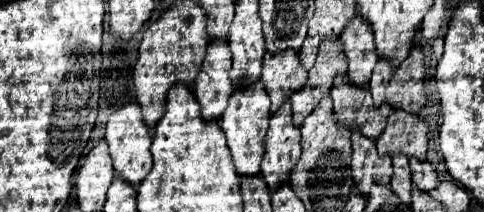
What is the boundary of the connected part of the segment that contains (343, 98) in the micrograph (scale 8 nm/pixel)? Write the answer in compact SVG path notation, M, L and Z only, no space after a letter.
M348 74L338 76L338 80L334 80L330 96L334 100L336 120L346 124L350 130L358 128L368 138L378 138L378 134L384 130L390 106L374 106L370 90L352 84Z

